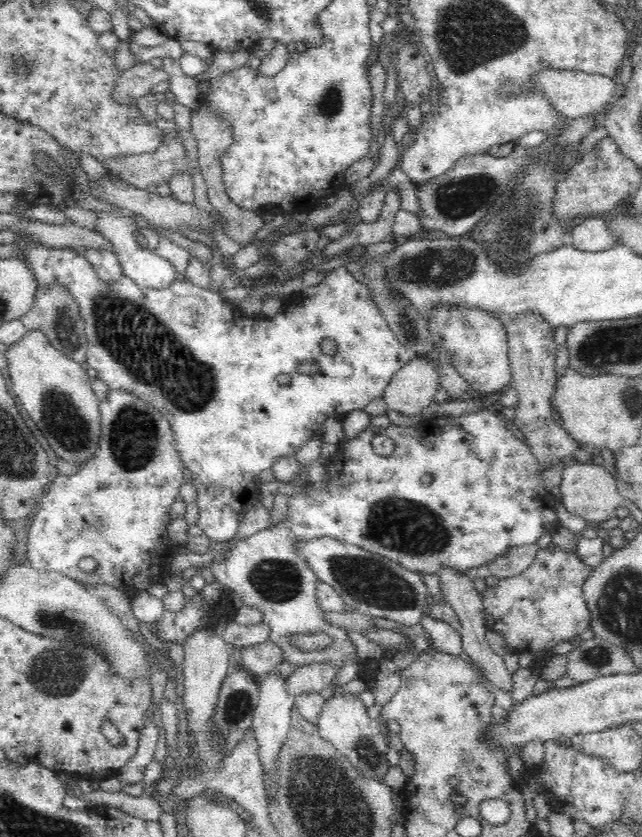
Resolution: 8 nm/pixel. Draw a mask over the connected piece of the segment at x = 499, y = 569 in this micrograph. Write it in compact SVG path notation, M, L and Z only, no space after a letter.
M526 544L508 552L500 559L482 567L476 568L474 572L466 571L466 576L474 581L474 578L486 580L486 576L496 576L496 578L508 578L508 576L522 575L536 561L536 556L541 548L537 544Z

